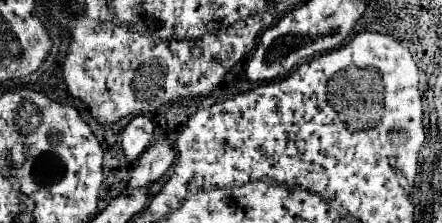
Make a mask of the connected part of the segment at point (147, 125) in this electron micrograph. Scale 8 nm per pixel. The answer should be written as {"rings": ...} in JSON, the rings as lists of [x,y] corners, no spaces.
{"rings":[[[136,115],[124,129],[122,133],[122,149],[126,153],[128,159],[136,159],[140,153],[146,151],[146,147],[150,145],[154,133],[154,123],[152,119],[144,117],[144,115]]]}

